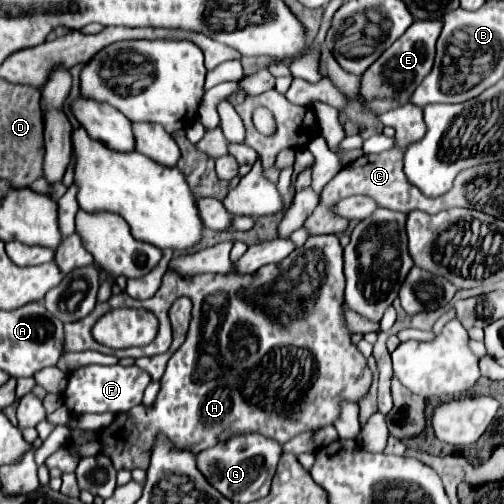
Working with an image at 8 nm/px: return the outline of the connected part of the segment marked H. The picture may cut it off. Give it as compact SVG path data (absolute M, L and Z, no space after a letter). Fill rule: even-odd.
M335 234L313 236L305 242L303 248L293 250L283 262L267 264L259 268L255 274L239 276L239 274L195 274L195 276L179 276L175 270L167 270L161 282L161 288L149 300L133 300L125 292L113 294L107 302L99 302L95 310L83 320L65 324L65 352L83 352L95 350L101 354L112 354L118 359L131 357L134 359L148 357L166 352L172 342L172 327L168 312L171 304L179 296L189 296L193 300L193 320L187 332L187 342L169 358L167 370L161 380L161 390L151 408L143 404L131 408L129 412L119 412L115 420L95 432L83 432L77 438L71 438L69 452L79 458L79 446L87 442L99 442L101 454L111 456L115 470L147 470L149 458L155 448L157 434L163 434L173 448L187 452L203 452L217 442L225 442L237 434L257 432L265 438L271 438L279 444L291 440L293 436L317 430L339 416L339 402L351 400L359 402L371 384L371 370L367 360L363 360L357 346L351 344L351 336L345 330L341 302L343 302L343 248ZM115 308L145 308L151 310L159 320L159 332L151 344L143 347L131 347L127 350L111 350L95 344L91 336L93 324L101 314L107 314Z

